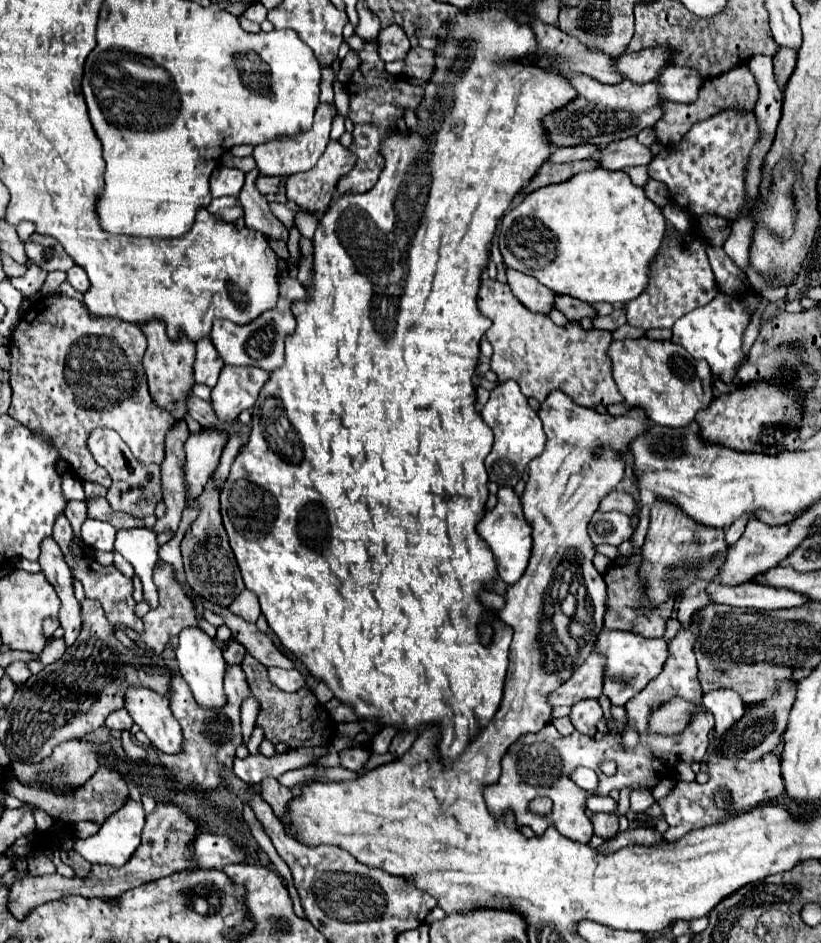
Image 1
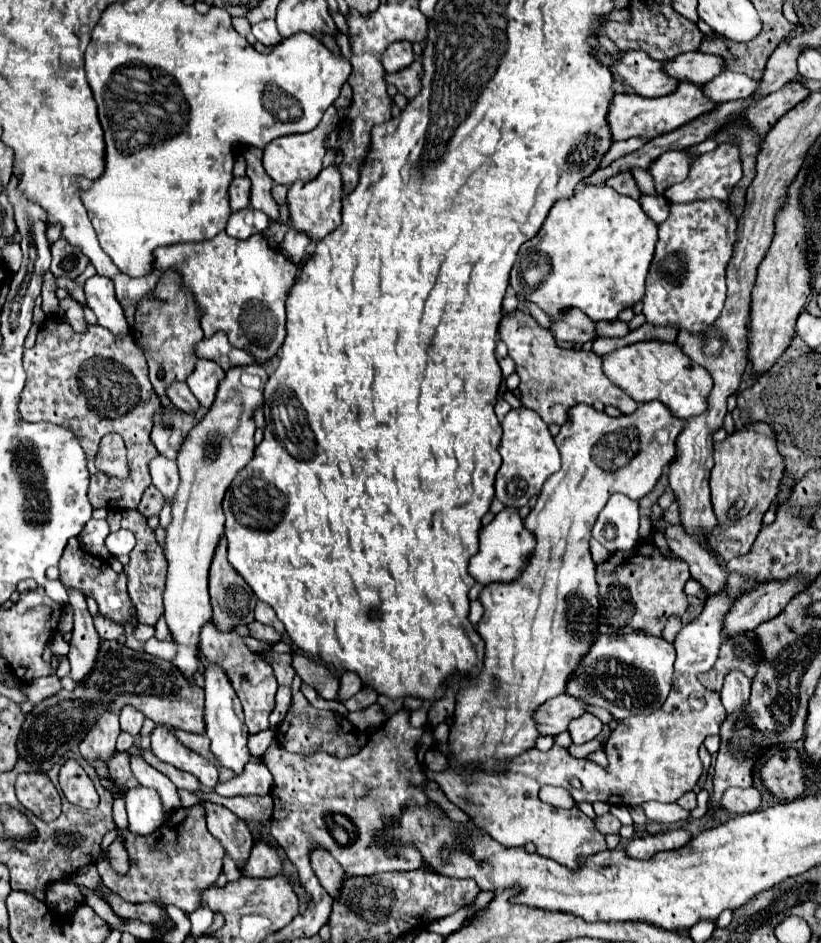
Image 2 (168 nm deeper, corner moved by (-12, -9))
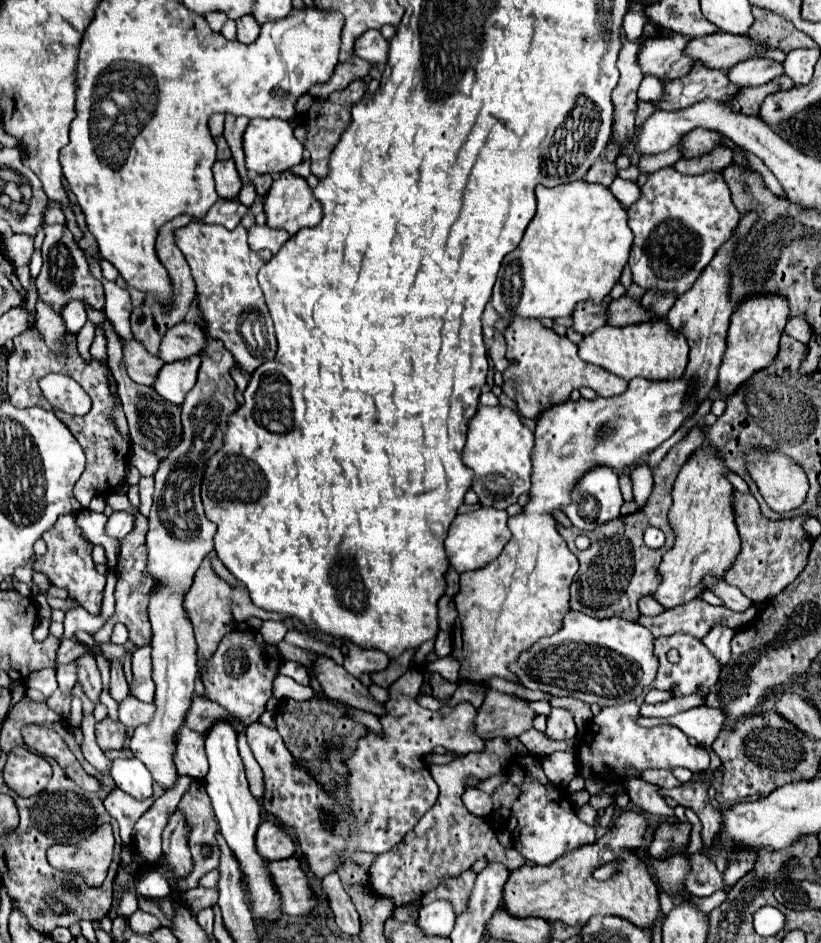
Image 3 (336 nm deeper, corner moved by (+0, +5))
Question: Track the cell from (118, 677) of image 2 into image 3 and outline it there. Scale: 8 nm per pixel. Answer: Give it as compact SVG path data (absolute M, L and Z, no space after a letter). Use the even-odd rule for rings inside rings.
M193 696L193 702L191 702L191 708L187 712L187 728L195 730L197 734L205 736L205 732L213 726L213 720L229 720L237 732L245 732L245 724L237 722L233 714L225 712L225 708L221 708L219 704L207 700L207 698L201 698L201 696Z

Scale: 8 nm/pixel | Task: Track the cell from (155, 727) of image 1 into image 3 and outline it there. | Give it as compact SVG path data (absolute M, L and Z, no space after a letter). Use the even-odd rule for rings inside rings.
M183 726L177 734L177 752L175 752L175 766L179 776L191 776L195 780L203 780L209 772L209 762L205 754L205 740Z

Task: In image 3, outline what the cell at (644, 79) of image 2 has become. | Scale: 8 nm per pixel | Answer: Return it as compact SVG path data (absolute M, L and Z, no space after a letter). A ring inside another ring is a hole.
M669 34L665 38L659 36L647 40L637 60L643 74L653 74L663 82L685 76L695 64L689 56L683 54L689 40L691 38L685 34Z

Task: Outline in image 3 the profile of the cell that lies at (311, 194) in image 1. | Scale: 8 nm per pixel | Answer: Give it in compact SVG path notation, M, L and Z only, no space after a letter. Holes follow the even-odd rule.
M291 172L275 178L265 202L267 226L287 230L291 236L305 226L317 226L323 216L321 204L315 200L307 180Z

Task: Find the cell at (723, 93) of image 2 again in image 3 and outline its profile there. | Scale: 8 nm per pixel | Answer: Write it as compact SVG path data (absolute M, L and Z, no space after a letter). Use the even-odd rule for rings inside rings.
M753 58L735 64L729 72L729 80L737 86L761 86L783 74L783 64L769 58Z

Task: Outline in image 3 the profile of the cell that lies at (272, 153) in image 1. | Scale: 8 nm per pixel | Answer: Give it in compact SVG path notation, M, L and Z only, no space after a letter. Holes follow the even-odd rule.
M257 118L251 120L245 134L243 134L243 152L245 152L245 166L249 172L255 174L281 174L291 170L303 158L303 144L293 136L293 128L285 120L277 118Z

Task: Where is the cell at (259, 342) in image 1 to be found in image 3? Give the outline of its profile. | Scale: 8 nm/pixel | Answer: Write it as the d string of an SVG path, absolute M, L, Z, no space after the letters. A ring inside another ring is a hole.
M179 322L173 328L169 328L165 332L165 336L161 338L157 356L169 364L175 360L189 358L189 356L201 352L203 348L205 348L203 332L195 324Z

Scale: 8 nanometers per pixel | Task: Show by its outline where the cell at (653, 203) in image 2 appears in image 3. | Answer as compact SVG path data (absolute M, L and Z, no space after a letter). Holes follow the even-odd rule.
M619 176L613 180L613 184L609 186L611 194L625 206L631 206L637 202L637 194L641 194L639 186L635 182L629 182L629 180L621 180Z

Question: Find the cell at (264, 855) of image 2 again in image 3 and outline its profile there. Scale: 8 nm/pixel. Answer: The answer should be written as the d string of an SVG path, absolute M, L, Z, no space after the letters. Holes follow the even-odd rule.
M265 820L257 832L257 852L265 860L283 860L295 854L293 838L275 822Z

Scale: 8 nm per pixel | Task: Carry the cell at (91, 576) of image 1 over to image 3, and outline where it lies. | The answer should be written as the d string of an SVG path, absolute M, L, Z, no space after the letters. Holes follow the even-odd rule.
M75 514L59 516L57 524L53 528L49 528L49 532L45 532L43 540L47 544L47 552L45 552L45 556L35 560L35 568L41 574L45 574L51 580L53 586L67 588L71 600L75 600L89 614L97 616L101 612L105 576L101 576L95 570L95 564L93 564L93 558L91 558L93 544L89 544L89 540L85 540L81 528L77 526L77 516Z

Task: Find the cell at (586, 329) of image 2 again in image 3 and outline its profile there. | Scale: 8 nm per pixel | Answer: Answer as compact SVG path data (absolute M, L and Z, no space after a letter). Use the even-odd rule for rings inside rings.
M603 300L601 304L581 302L573 312L573 328L581 334L589 334L607 324L607 306L609 302Z

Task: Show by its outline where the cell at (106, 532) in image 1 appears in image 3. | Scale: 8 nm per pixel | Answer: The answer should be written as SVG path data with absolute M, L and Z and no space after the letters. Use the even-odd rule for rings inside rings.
M113 512L113 516L107 522L107 534L117 536L121 540L133 530L133 524L135 524L135 520L129 512Z

